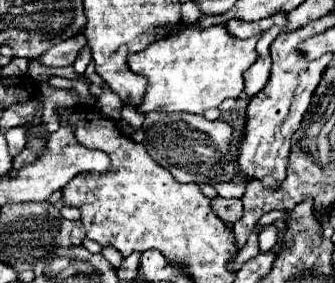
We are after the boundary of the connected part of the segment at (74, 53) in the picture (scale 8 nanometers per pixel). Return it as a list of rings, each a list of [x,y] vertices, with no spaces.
[[[83,35],[73,37],[73,39],[67,39],[67,41],[61,41],[61,43],[53,45],[43,57],[39,57],[39,61],[41,61],[43,65],[47,65],[47,67],[73,65],[85,45],[87,45],[87,41],[85,41]]]

